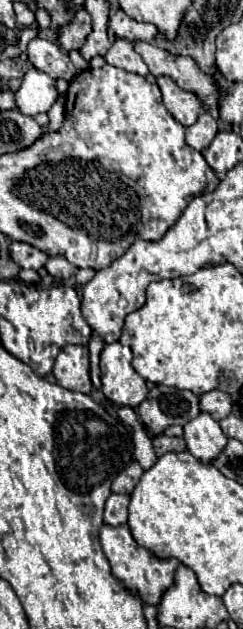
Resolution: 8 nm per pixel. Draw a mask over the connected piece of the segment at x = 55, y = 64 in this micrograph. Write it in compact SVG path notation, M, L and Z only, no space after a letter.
M32 39L28 43L28 61L38 69L44 71L46 75L52 75L54 79L66 79L70 81L76 75L76 67L72 65L68 53L46 39Z

